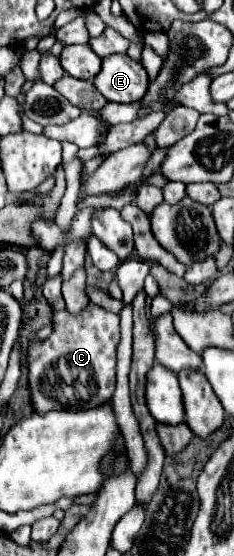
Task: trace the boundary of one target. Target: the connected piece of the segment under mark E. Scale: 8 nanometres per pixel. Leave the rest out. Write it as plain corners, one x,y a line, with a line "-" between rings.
114,54
104,58
102,70
98,72
98,76
94,78
94,86
98,88
98,92
108,100
108,102
118,102
118,104
128,104
128,102
136,102
140,100
146,90
148,90
150,78
142,66
142,62
132,60
128,54

